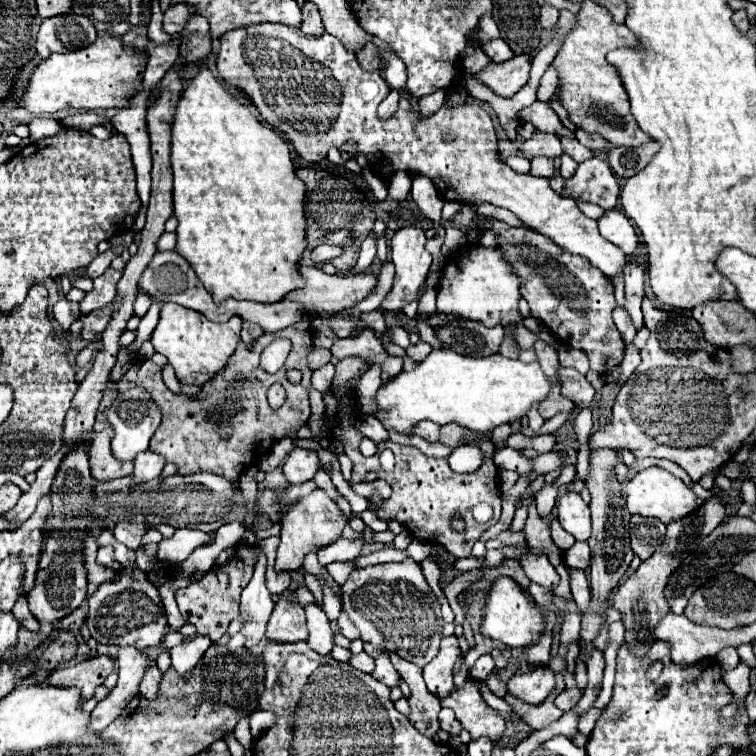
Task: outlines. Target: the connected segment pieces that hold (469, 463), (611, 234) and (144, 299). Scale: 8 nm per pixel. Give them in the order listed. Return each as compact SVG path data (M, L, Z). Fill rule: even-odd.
M457 446L447 458L447 462L453 472L471 474L485 462L485 456L479 446Z
M613 208L613 210L605 210L605 214L597 220L599 224L599 232L603 238L607 238L609 242L613 242L617 248L621 248L625 254L633 254L637 248L637 232L633 232L635 228L631 226L629 218Z
M139 292L137 300L135 300L135 316L145 316L147 310L149 310L149 306L151 306L151 302L153 302L153 300L151 300L147 294Z

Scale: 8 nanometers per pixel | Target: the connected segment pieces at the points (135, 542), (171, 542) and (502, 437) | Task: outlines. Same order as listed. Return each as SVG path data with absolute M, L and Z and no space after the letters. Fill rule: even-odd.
M129 520L120 522L114 528L113 533L117 541L125 544L128 548L136 550L141 545L141 540L148 527L145 524L136 524Z
M177 530L171 538L163 540L157 548L157 558L161 562L169 564L179 564L191 556L191 552L199 546L207 546L211 540L211 534L201 532L201 530Z
M501 424L501 426L497 426L497 428L491 432L491 438L493 438L495 444L499 444L499 448L503 448L503 446L505 446L503 442L505 442L511 434L513 434L511 424Z

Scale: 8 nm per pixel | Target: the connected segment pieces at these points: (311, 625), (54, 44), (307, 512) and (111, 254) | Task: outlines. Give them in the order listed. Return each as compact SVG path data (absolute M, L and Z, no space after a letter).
M317 604L305 606L307 612L307 630L309 630L309 648L317 654L329 654L335 646L333 642L333 630L329 626L329 618Z
M77 14L53 16L43 20L37 34L37 54L45 60L53 52L75 52L93 44L97 38L89 18Z
M317 488L313 490L309 496L301 498L299 502L295 502L293 506L287 508L283 520L281 520L281 544L277 548L277 560L275 560L275 570L277 572L295 572L301 570L303 560L309 552L317 552L329 544L333 544L335 540L341 538L343 528L347 526L349 520L353 518L361 518L366 526L369 526L374 532L382 532L388 530L387 521L376 518L376 515L369 509L361 514L351 514L349 518L339 510L339 506L325 494L325 490Z
M107 250L105 254L99 254L99 256L91 262L91 266L85 268L83 272L85 272L89 278L97 278L97 276L101 276L101 274L111 266L113 258L117 258L117 252L115 252L115 250Z

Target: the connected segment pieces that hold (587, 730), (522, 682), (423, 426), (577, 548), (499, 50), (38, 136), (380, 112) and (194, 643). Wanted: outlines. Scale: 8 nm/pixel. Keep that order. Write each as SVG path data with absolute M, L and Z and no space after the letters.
M592 708L583 714L578 722L579 731L589 737L601 713L602 710Z
M539 668L531 674L521 674L521 676L513 676L509 680L509 694L525 700L527 704L541 704L553 690L555 680L553 680L553 672L549 668Z
M421 422L413 434L419 434L427 442L439 442L439 426L433 422Z
M573 544L571 550L565 550L563 560L569 568L575 568L575 570L589 568L589 560L591 560L589 544Z
M501 38L485 44L485 46L483 46L483 52L485 52L493 62L505 62L505 60L513 58L513 50L511 50Z
M35 118L31 124L29 124L29 130L31 130L31 136L29 140L31 142L39 142L43 138L49 138L49 136L55 136L63 126L53 120L53 118Z
M391 90L389 96L385 98L377 109L377 116L382 120L387 120L393 116L396 112L399 104L399 98L401 98L401 92L397 90Z
M195 634L195 636L187 636L183 644L171 648L169 654L171 654L171 662L173 662L173 668L177 670L177 674L185 676L187 672L191 672L209 646L211 646L209 636Z

